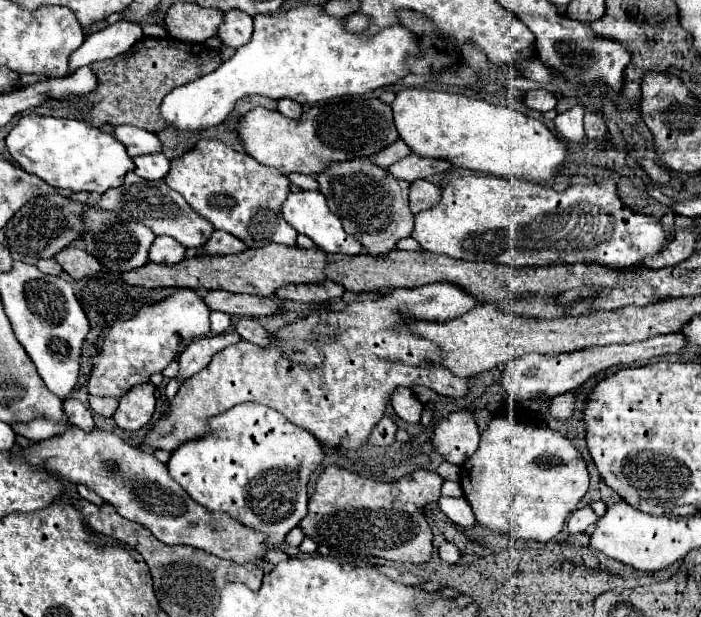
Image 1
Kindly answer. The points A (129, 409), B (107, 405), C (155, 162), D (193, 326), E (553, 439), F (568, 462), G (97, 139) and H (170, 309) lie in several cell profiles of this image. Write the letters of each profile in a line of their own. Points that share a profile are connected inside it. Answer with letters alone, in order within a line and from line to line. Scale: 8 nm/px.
A
B
C
D H
E F
G

